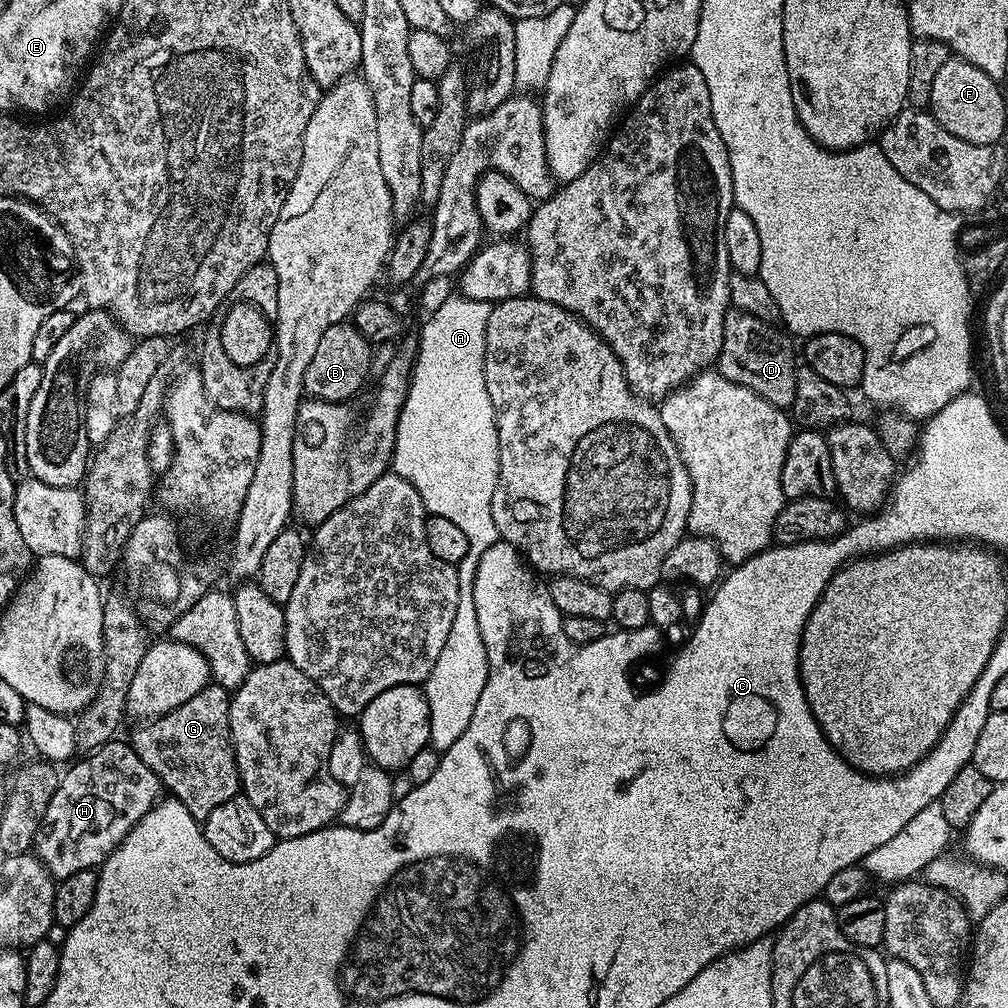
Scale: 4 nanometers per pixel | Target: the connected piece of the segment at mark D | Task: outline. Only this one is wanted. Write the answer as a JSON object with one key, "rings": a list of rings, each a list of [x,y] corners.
{"rings":[[[732,308],[724,319],[718,371],[730,378],[730,382],[746,386],[754,394],[766,398],[766,402],[770,402],[775,408],[791,409],[798,367],[798,352],[797,349],[796,352],[792,349],[792,343],[793,337],[775,323],[759,320],[754,314]]]}

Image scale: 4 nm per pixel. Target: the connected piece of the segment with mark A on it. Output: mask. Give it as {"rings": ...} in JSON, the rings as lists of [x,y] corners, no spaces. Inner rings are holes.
{"rings":[[[454,294],[446,298],[440,309],[427,317],[424,329],[418,335],[416,363],[412,365],[412,381],[408,383],[406,402],[398,418],[396,445],[391,471],[406,478],[418,490],[425,508],[446,522],[454,522],[466,534],[473,553],[486,552],[500,540],[500,531],[494,526],[492,499],[500,481],[500,451],[496,411],[490,402],[484,377],[486,358],[486,326],[490,322],[493,305]]]}

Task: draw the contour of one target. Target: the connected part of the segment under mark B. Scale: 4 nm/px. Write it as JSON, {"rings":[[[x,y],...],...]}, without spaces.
{"rings":[[[351,323],[330,326],[318,341],[318,350],[306,366],[304,391],[309,397],[327,400],[330,404],[351,401],[351,396],[364,384],[368,371],[372,368],[373,345]]]}

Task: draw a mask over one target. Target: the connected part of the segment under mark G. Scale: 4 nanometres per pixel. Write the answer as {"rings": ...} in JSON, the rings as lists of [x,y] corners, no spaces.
{"rings":[[[209,683],[208,687],[203,688],[190,702],[182,702],[174,710],[166,714],[157,716],[154,720],[141,723],[141,728],[130,737],[133,750],[154,770],[154,774],[160,779],[161,785],[168,788],[173,797],[190,810],[192,817],[199,821],[204,821],[210,814],[210,810],[218,810],[222,802],[230,802],[241,791],[242,785],[238,766],[236,765],[236,755],[232,749],[232,735],[230,734],[230,692],[220,684]]]}

